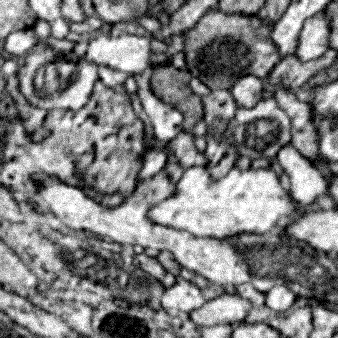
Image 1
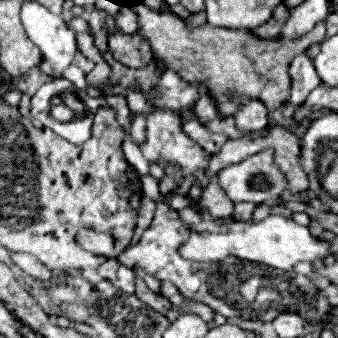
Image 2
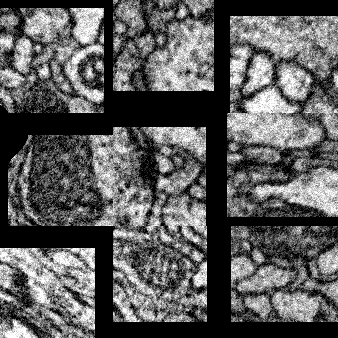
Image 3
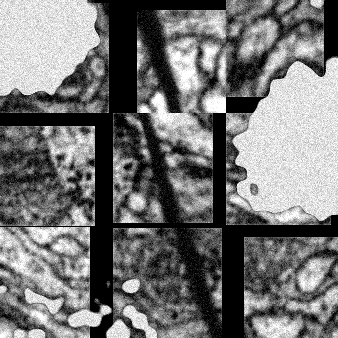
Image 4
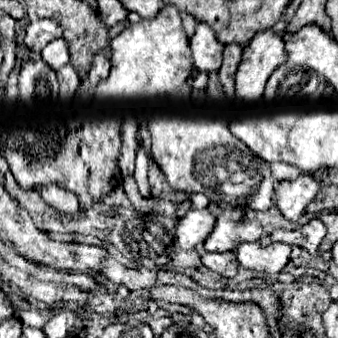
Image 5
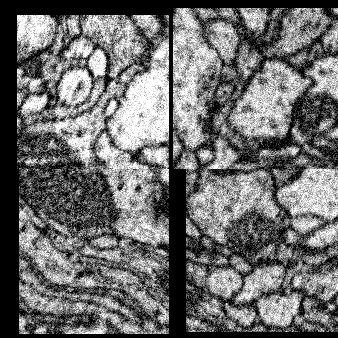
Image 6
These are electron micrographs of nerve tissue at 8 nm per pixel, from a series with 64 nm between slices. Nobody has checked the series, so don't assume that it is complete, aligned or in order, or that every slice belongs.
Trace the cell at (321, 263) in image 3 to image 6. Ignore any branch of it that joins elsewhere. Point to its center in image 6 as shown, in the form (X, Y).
(332, 234)

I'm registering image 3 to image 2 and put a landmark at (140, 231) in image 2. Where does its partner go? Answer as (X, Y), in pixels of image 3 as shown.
(160, 209)

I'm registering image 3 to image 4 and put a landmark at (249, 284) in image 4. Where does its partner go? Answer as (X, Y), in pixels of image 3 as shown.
(274, 256)

